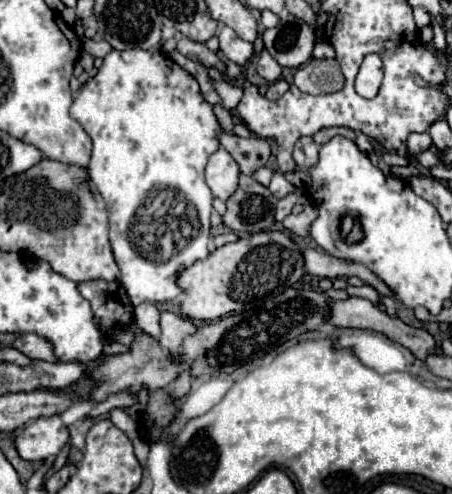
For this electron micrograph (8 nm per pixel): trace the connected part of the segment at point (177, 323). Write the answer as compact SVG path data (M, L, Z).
M161 312L159 344L169 352L177 352L177 348L181 346L181 340L185 340L185 336L193 334L195 330L197 326L191 320L181 318L173 312Z

